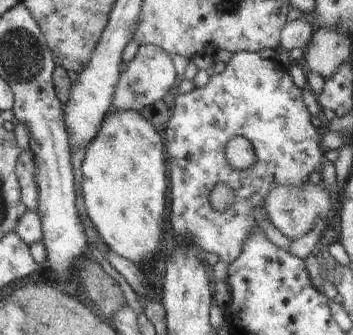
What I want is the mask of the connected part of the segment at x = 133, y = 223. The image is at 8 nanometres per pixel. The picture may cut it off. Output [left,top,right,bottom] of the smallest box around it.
[82,110,166,267]

